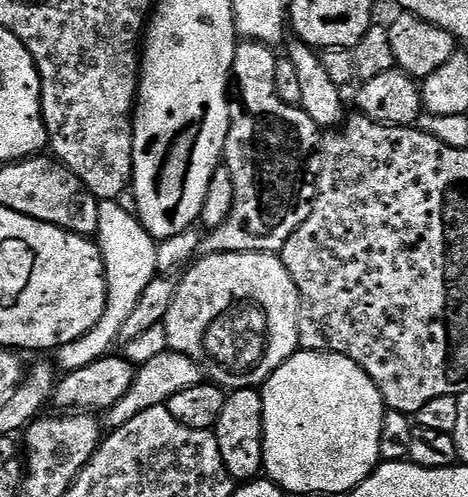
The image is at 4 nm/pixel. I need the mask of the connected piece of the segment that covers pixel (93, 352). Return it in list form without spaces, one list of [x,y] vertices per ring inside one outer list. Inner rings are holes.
[[[115,200],[100,201],[98,210],[98,230],[95,239],[100,245],[100,256],[104,259],[104,277],[108,287],[106,306],[102,310],[102,318],[84,335],[74,342],[64,344],[55,349],[55,363],[65,373],[78,370],[82,366],[90,366],[90,362],[102,359],[113,351],[112,343],[120,340],[122,326],[126,326],[126,318],[138,306],[138,298],[142,298],[142,290],[150,286],[150,282],[158,275],[156,266],[157,241],[140,225],[139,219],[131,211],[123,208],[123,203]]]

